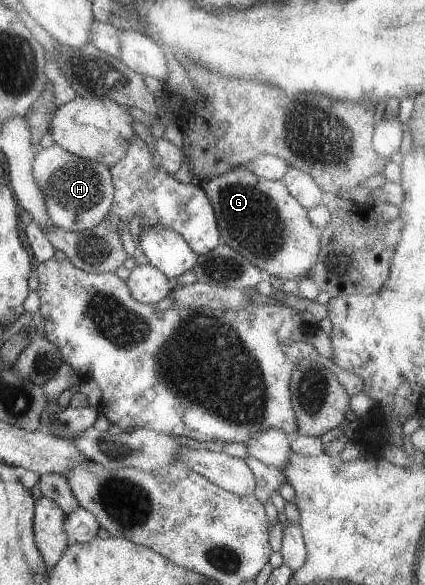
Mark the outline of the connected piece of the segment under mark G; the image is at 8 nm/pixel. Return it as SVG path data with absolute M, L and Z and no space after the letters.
M238 166L211 178L203 189L213 205L221 243L237 250L264 273L282 278L284 282L307 277L307 271L317 261L320 232L308 219L308 210L288 193L281 180L265 180Z

